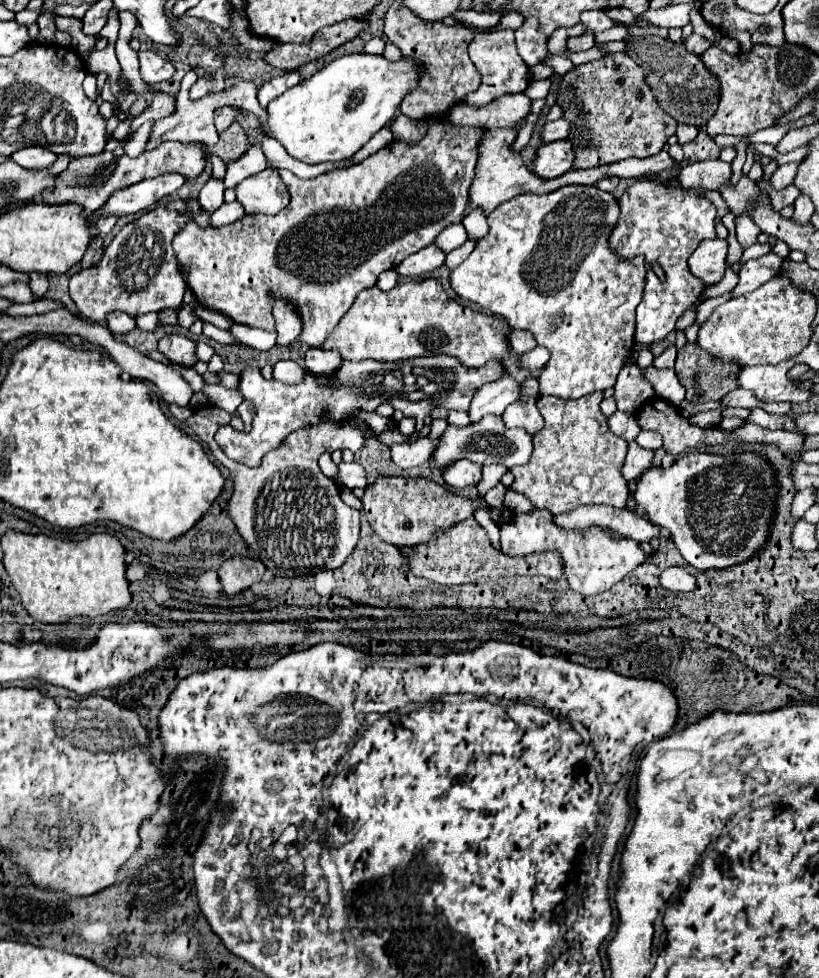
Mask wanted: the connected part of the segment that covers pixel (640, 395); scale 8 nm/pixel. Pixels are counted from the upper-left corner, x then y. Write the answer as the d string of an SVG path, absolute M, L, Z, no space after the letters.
M637 364L625 366L615 382L615 400L617 408L623 412L637 412L641 410L649 400L655 398L653 386L641 376Z

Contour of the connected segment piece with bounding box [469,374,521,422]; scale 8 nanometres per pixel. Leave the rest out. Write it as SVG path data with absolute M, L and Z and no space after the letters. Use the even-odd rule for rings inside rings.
M505 374L497 380L497 384L487 384L481 392L477 392L469 408L469 416L473 422L481 420L485 414L501 416L505 408L517 400L517 396L521 396L521 384Z

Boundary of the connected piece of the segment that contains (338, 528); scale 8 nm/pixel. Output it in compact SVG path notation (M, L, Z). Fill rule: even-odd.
M201 406L187 420L187 426L203 442L207 442L217 462L227 466L227 470L231 472L235 492L229 500L227 510L245 544L267 566L267 570L277 576L313 576L317 570L335 570L343 566L343 562L359 542L361 516L357 510L349 508L341 500L339 486L321 474L317 460L323 452L361 448L365 438L349 422L329 420L305 426L289 434L281 448L265 454L261 466L249 468L227 458L213 440L215 432L221 426L229 424L229 418L231 414L217 406ZM273 482L275 490L271 490ZM289 538L299 538L299 546L295 542L291 544Z

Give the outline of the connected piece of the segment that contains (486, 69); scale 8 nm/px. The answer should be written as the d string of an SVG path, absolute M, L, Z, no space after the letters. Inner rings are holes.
M499 30L499 32L491 32L491 34L475 34L475 38L469 44L469 56L471 56L473 64L477 66L477 70L481 72L483 82L481 82L479 90L475 90L473 94L467 94L461 100L465 104L487 106L489 102L493 102L495 98L499 98L503 94L525 92L525 88L531 82L529 66L523 62L523 58L519 56L519 52L515 48L515 32L513 30Z

